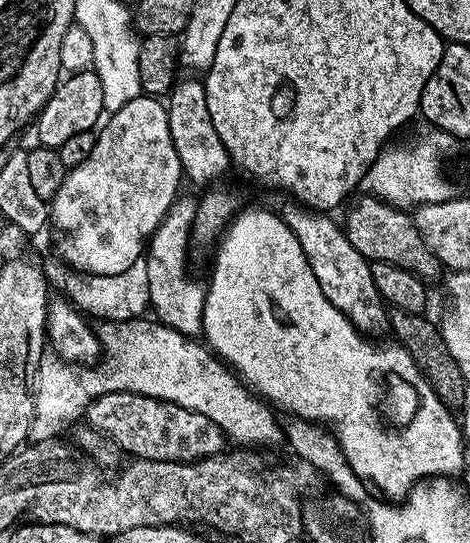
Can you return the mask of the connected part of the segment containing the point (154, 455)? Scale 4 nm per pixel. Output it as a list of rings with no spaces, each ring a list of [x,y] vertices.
[[[112,392],[100,396],[86,410],[85,421],[92,430],[101,432],[119,451],[127,450],[134,458],[147,458],[161,462],[198,462],[201,458],[211,458],[214,454],[223,453],[228,439],[207,416],[188,408],[178,407],[176,403],[158,401],[148,396],[132,392]]]

